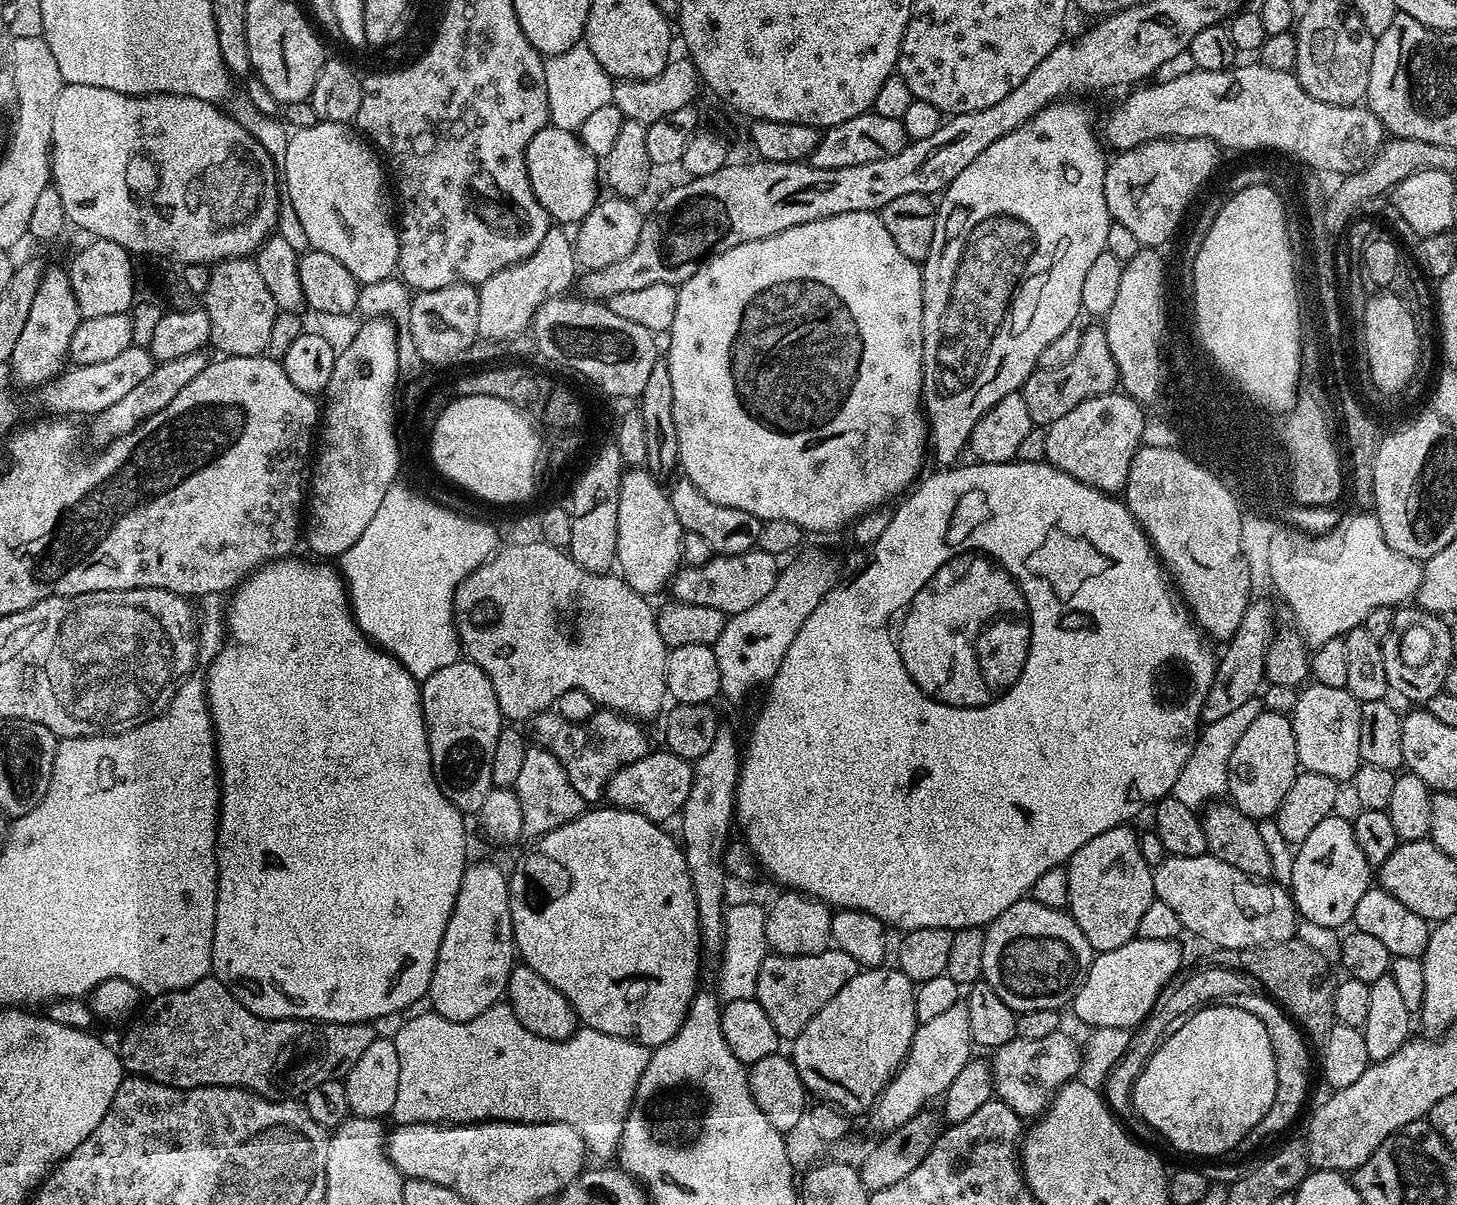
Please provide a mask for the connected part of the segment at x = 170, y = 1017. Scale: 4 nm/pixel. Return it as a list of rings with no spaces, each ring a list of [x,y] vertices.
[[[215,975],[204,976],[194,986],[174,990],[173,992],[161,992],[153,995],[152,1000],[143,1005],[142,1011],[125,1027],[124,1037],[118,1043],[120,1062],[124,1064],[124,1072],[133,1076],[144,1076],[147,1080],[153,1080],[159,1084],[169,1084],[175,1088],[205,1088],[206,1086],[226,1086],[227,1088],[245,1088],[248,1092],[257,1092],[268,1100],[290,1100],[303,1097],[304,1093],[310,1090],[310,1086],[318,1086],[318,1082],[335,1080],[347,1076],[348,1071],[362,1058],[362,1054],[370,1047],[370,1042],[378,1039],[378,1032],[375,1032],[371,1023],[366,1024],[322,1024],[314,1020],[264,1020],[256,1016]]]

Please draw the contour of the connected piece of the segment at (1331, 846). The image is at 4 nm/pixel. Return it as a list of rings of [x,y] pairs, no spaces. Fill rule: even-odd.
[[[1340,815],[1322,818],[1322,822],[1318,822],[1314,831],[1295,849],[1290,885],[1296,911],[1303,919],[1337,930],[1351,921],[1362,894],[1366,894],[1374,880],[1373,865],[1369,864],[1366,854],[1362,854],[1358,838],[1354,838],[1352,820]]]

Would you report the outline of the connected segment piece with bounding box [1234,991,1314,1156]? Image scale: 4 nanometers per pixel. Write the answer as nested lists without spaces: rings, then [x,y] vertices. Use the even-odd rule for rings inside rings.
[[[1257,991],[1252,996],[1236,996],[1236,1004],[1249,1009],[1250,1014],[1254,1014],[1254,1018],[1263,1020],[1263,1024],[1267,1025],[1271,1031],[1276,1050],[1274,1102],[1270,1110],[1266,1110],[1266,1118],[1262,1118],[1262,1122],[1258,1122],[1258,1126],[1254,1126],[1254,1130],[1250,1130],[1250,1134],[1246,1134],[1246,1138],[1234,1149],[1235,1155],[1248,1156],[1263,1140],[1268,1140],[1271,1136],[1286,1131],[1299,1118],[1300,1111],[1303,1110],[1304,1103],[1308,1100],[1308,1083],[1312,1080],[1312,1068],[1314,1072],[1314,1056],[1308,1053],[1309,1041],[1300,1025],[1271,996]]]

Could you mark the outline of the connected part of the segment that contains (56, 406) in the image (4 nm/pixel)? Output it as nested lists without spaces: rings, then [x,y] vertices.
[[[133,346],[122,350],[107,362],[94,362],[94,366],[81,364],[69,367],[63,374],[56,376],[39,391],[40,404],[56,418],[77,418],[97,416],[106,406],[114,406],[131,389],[136,388],[152,373],[154,361],[147,347]]]

